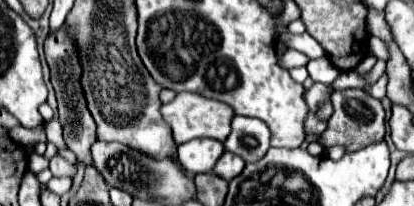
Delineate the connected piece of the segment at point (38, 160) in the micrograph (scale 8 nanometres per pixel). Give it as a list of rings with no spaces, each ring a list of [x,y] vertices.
[[[33,152],[28,163],[28,169],[34,173],[38,174],[44,169],[49,167],[49,161],[44,157],[44,155],[38,155]]]

